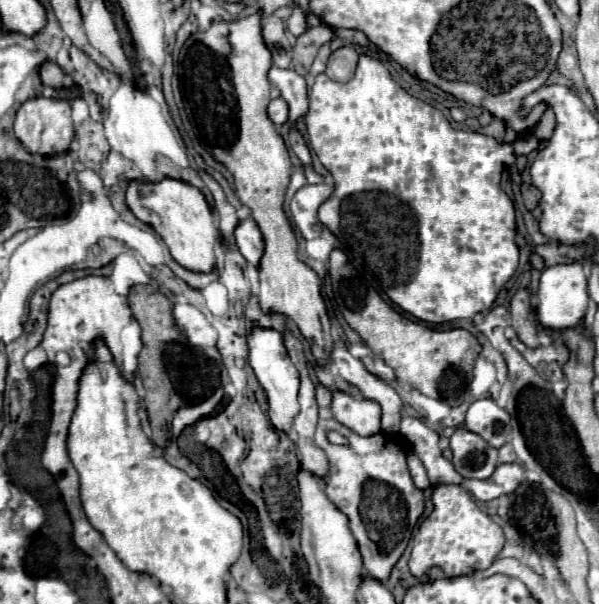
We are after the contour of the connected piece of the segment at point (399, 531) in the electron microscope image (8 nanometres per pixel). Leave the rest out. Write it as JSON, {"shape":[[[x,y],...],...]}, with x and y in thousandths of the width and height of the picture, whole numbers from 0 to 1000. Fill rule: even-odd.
{"shape":[[[533,694],[526,717],[526,733],[546,750],[553,767],[549,786],[536,793],[543,820],[569,849],[579,853],[583,876],[589,879],[606,919],[606,942],[619,959],[633,965],[646,965],[653,942],[679,906],[689,869],[706,849],[706,813],[696,810],[686,796],[676,763],[683,737],[673,730],[673,720],[639,717],[603,724],[559,694]],[[549,714],[576,720],[583,727],[583,737],[569,740],[549,733]]]}

